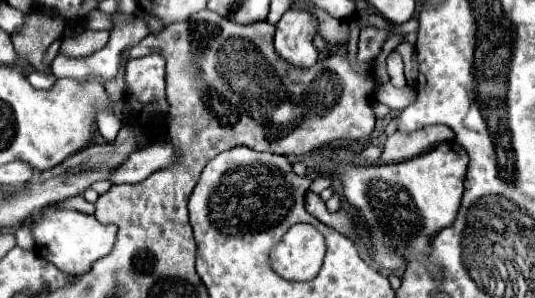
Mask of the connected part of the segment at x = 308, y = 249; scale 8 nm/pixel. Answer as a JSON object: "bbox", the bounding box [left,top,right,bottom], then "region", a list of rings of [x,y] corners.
{"bbox":[271,224,325,280],"region":[[[293,224],[271,250],[271,268],[285,280],[313,280],[325,256],[325,238],[311,224]]]}

